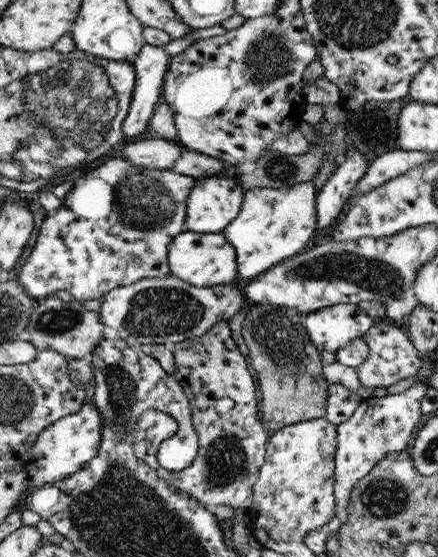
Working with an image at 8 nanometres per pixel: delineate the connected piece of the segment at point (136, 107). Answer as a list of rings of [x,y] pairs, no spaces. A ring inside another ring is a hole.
[[[147,44],[135,61],[139,84],[136,85],[130,115],[124,123],[124,132],[129,142],[135,137],[144,137],[151,129],[150,121],[163,102],[164,77],[170,59],[164,47]]]

